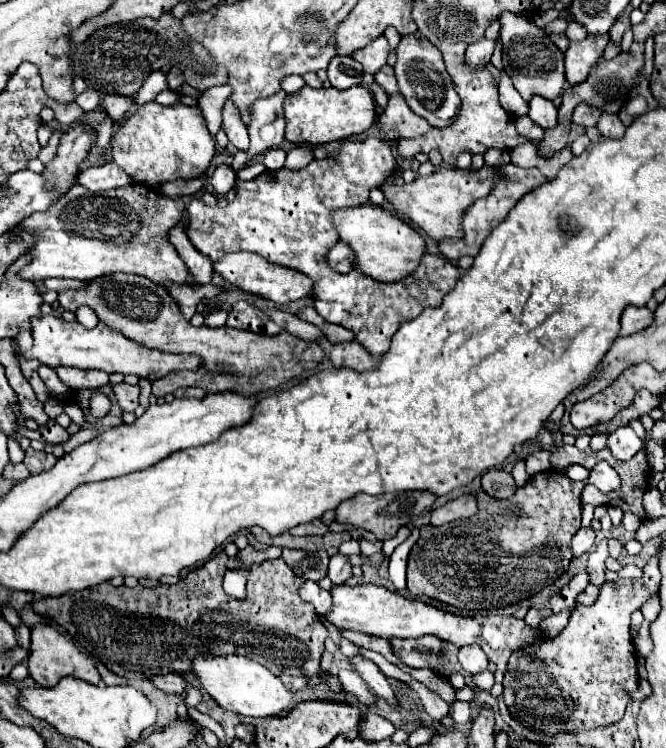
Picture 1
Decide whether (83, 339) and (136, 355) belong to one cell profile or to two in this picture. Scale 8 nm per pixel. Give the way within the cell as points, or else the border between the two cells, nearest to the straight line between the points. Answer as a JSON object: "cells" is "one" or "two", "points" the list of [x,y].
{"cells":"one","points":[[110,352]]}

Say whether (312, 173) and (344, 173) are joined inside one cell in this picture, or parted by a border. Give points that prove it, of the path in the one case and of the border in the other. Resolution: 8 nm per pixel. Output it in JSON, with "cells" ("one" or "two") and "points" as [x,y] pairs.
{"cells":"one","points":[[326,181]]}

